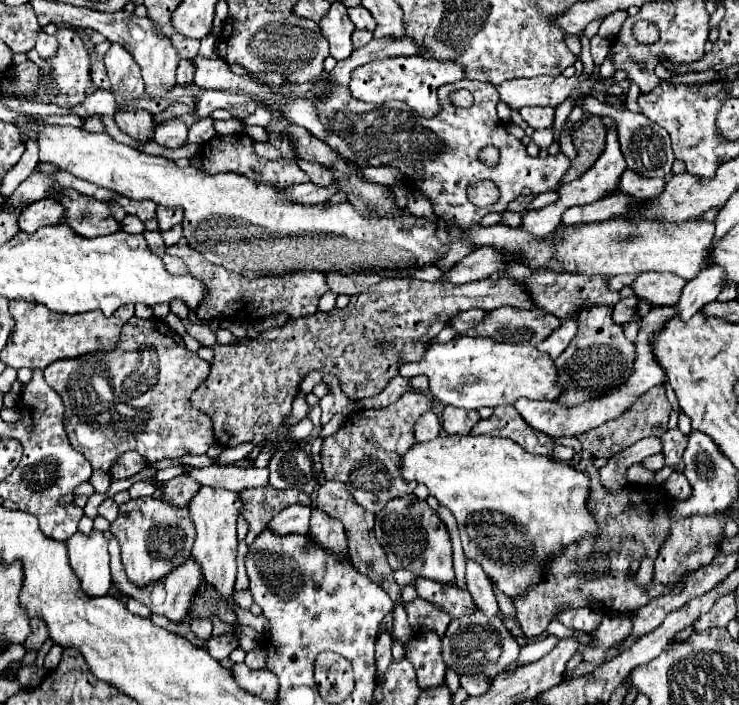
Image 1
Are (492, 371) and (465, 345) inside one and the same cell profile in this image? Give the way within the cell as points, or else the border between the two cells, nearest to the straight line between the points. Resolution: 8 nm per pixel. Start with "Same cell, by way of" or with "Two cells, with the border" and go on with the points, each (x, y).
Same cell, by way of (489, 376), (483, 358)

